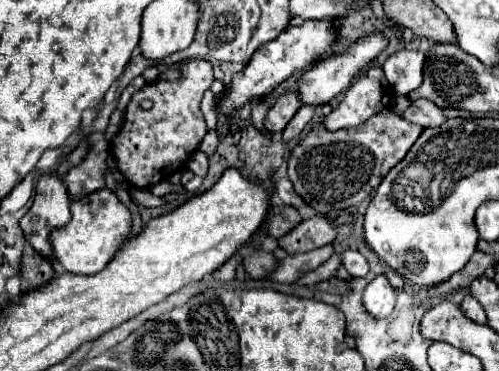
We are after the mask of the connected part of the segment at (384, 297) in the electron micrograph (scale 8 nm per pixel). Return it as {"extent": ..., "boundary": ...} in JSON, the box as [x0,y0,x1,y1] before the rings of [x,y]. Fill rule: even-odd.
{"extent":[363,275,395,319],"boundary":[[[377,275],[363,291],[363,309],[375,319],[383,319],[391,315],[393,307],[395,307],[395,289],[383,275]]]}

